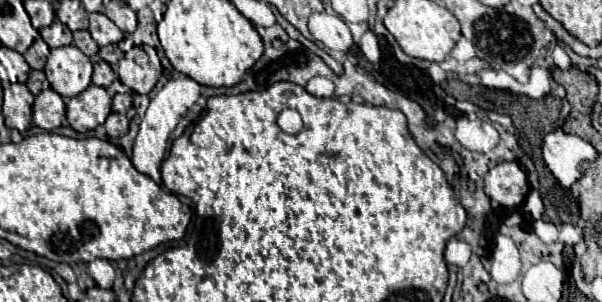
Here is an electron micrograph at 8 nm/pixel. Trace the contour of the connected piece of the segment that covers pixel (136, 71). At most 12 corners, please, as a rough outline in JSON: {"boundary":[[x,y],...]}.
{"boundary":[[130,50],[118,62],[122,84],[134,92],[150,94],[163,69],[156,50],[148,64],[138,66]]}

